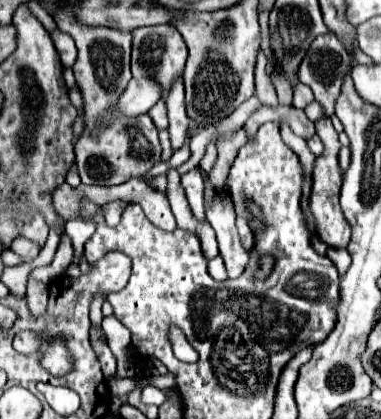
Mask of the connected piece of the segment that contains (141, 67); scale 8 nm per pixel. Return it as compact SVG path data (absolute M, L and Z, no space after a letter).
M172 25L138 27L132 33L134 33L134 41L132 41L132 75L134 75L134 79L150 77L150 79L158 81L160 87L162 87L162 101L166 101L172 83L178 77L182 77L182 73L184 73L184 65L186 65L186 59L188 59L186 43L184 43L182 35L178 33L178 29L172 27Z

